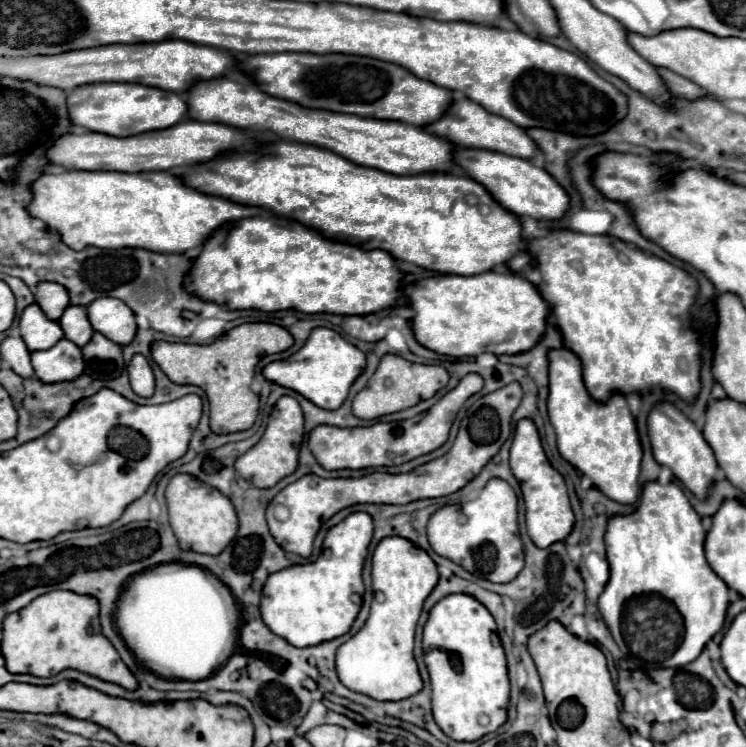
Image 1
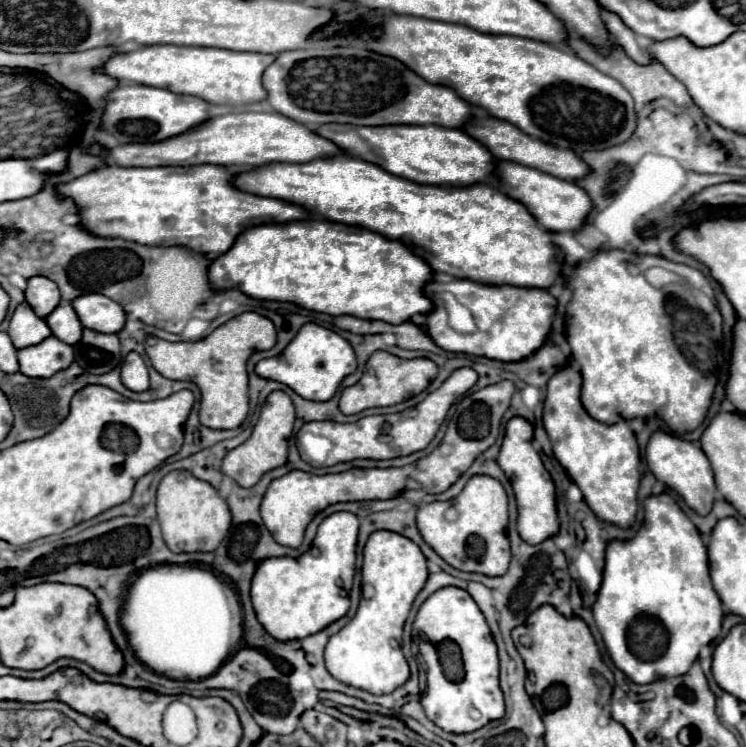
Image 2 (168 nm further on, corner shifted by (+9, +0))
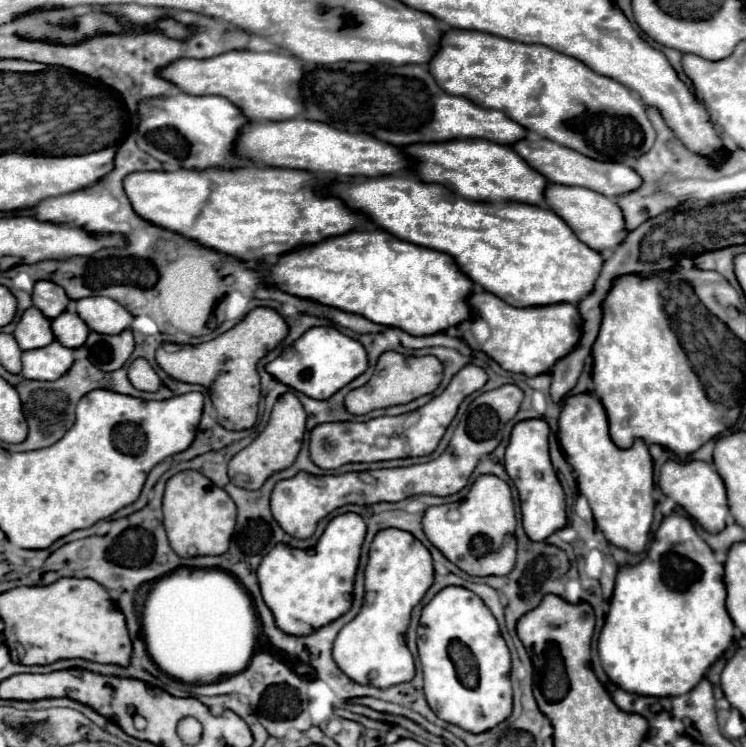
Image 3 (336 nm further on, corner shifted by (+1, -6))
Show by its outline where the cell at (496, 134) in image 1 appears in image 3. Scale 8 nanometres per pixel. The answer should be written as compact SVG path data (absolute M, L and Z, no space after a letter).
M531 137L517 141L515 145L511 145L533 169L537 169L539 173L543 173L551 183L559 183L559 185L571 185L571 187L585 187L591 191L597 191L601 195L607 197L621 197L627 195L631 191L637 191L641 187L641 177L635 173L633 167L629 167L627 163L611 163L611 161L595 161L591 157L585 157L569 147L563 147L559 143L553 143L549 139L543 137Z

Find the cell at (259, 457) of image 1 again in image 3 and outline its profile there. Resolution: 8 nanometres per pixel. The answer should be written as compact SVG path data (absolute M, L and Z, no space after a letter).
M291 391L281 395L273 407L267 427L259 433L259 437L251 445L247 445L243 451L239 451L237 455L231 457L229 479L237 487L243 487L243 489L259 489L275 471L287 469L295 461L295 457L301 449L303 433L305 433L305 419L307 419L307 415L303 411L301 401Z

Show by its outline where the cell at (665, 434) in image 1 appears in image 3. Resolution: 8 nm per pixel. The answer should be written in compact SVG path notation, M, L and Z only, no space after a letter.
M669 461L661 467L659 487L667 497L677 501L677 505L681 505L707 533L719 533L725 529L729 519L729 505L723 479L713 469L713 465L703 461L687 461L687 463Z

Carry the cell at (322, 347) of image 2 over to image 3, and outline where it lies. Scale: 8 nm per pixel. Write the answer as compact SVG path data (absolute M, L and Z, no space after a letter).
M321 325L307 329L265 369L275 379L279 379L295 391L301 391L313 399L329 399L333 393L337 393L341 387L351 383L367 369L367 353L357 339L343 335L339 329L331 325Z

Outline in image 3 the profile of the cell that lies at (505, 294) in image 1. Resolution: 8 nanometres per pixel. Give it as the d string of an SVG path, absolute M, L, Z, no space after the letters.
M479 291L473 295L471 301L477 301L477 317L485 319L491 327L491 337L479 345L473 337L471 331L463 331L465 341L479 351L485 351L491 359L495 359L505 371L511 373L523 373L527 377L537 377L543 373L549 373L553 369L553 365L563 359L565 355L569 355L581 335L577 335L581 331L583 319L579 315L577 305L571 303L557 303L557 305L545 305L545 307L511 307L509 303L505 303L503 299L499 299L493 293L487 291Z

